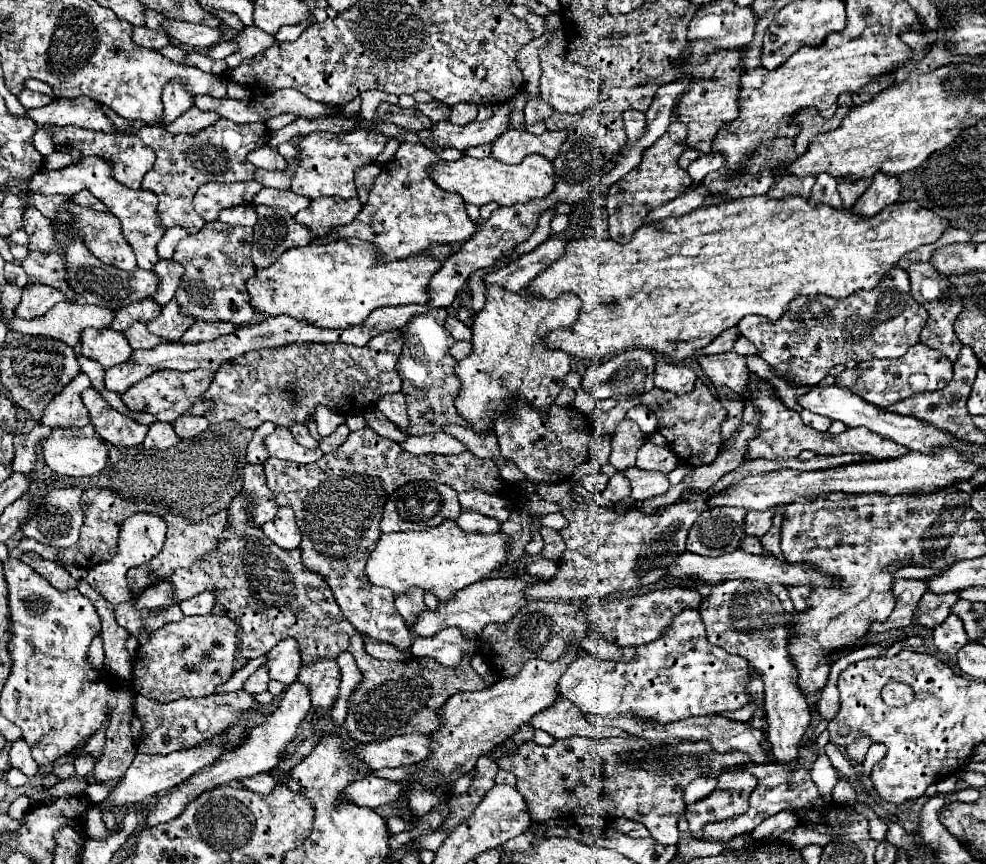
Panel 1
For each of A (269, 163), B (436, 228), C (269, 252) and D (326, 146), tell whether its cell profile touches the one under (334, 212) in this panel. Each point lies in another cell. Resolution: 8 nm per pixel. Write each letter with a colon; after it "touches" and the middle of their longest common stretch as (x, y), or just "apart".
A: apart
B: touches (348, 222)
C: touches (303, 225)
D: touches (334, 196)

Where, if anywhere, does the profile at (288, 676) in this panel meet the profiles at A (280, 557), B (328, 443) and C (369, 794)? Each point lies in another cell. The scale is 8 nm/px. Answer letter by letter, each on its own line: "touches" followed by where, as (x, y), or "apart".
A: touches (296, 645)
B: apart
C: apart

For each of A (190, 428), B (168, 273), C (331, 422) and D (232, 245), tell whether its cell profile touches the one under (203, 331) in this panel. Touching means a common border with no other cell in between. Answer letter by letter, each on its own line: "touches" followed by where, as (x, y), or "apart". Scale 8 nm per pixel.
A: apart
B: apart
C: apart
D: touches (217, 320)

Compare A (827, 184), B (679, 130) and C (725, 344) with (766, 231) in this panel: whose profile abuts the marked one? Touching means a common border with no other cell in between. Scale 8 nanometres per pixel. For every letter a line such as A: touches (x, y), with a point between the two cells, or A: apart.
A: touches (825, 202)
B: touches (629, 239)
C: touches (715, 337)

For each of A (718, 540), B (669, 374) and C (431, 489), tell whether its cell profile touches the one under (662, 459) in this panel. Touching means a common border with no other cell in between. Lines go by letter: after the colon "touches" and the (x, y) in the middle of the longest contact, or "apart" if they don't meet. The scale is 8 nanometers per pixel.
A: apart
B: apart
C: apart

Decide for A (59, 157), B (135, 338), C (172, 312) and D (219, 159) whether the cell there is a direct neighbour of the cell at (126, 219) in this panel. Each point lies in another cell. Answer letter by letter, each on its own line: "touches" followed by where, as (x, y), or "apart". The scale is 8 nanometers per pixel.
A: touches (58, 169)
B: apart
C: apart
D: touches (157, 206)

